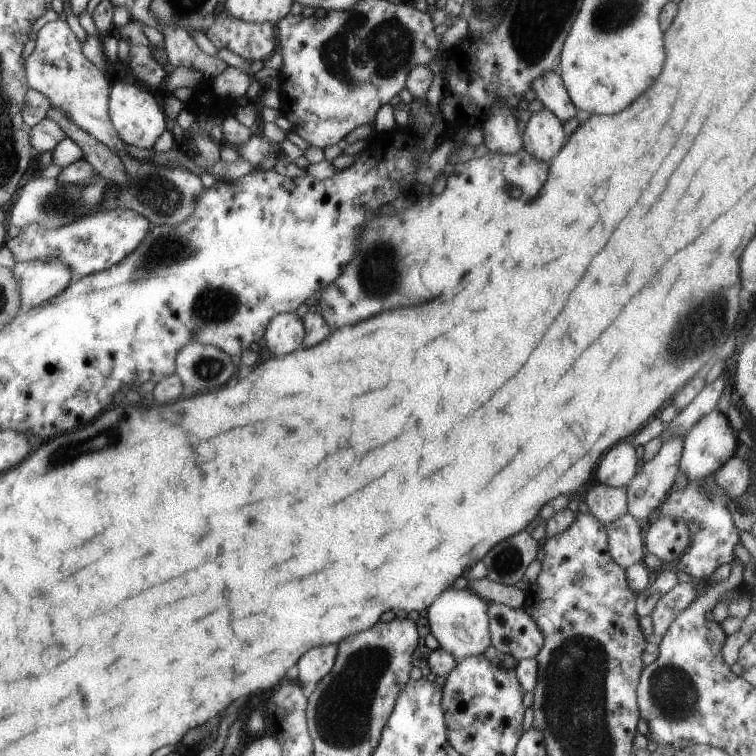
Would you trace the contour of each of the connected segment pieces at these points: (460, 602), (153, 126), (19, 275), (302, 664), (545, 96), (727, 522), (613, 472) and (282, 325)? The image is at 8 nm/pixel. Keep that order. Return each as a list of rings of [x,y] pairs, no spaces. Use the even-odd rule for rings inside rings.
[[[449,588],[427,608],[425,615],[431,626],[431,634],[438,640],[440,648],[448,651],[457,663],[468,657],[484,654],[491,645],[488,603],[470,588]]]
[[[112,78],[109,92],[109,115],[120,138],[130,146],[152,149],[154,143],[166,130],[165,110],[162,110],[151,91]]]
[[[59,258],[29,260],[13,268],[21,294],[21,312],[60,294],[75,280],[73,270]]]
[[[334,644],[312,648],[296,664],[298,670],[300,670],[298,680],[302,680],[304,686],[308,684],[316,685],[321,678],[324,678],[332,670],[336,655]]]
[[[547,72],[536,79],[531,88],[545,108],[556,115],[563,123],[576,117],[577,108],[574,106],[564,81],[558,72]]]
[[[713,474],[703,479],[688,481],[682,488],[674,488],[664,499],[659,506],[662,515],[683,518],[687,524],[696,520],[701,526],[700,530],[694,534],[694,538],[691,538],[691,543],[685,553],[672,566],[676,571],[686,572],[693,578],[708,578],[716,568],[736,558],[734,548],[739,542],[739,530],[727,509],[728,499],[723,489],[717,485]],[[700,492],[701,496],[697,497]]]
[[[628,442],[610,448],[604,460],[600,462],[600,468],[596,472],[596,478],[600,483],[611,487],[626,487],[635,477],[638,458],[636,448]]]
[[[280,313],[266,327],[266,346],[276,356],[286,356],[302,346],[306,334],[304,321],[296,313]]]

